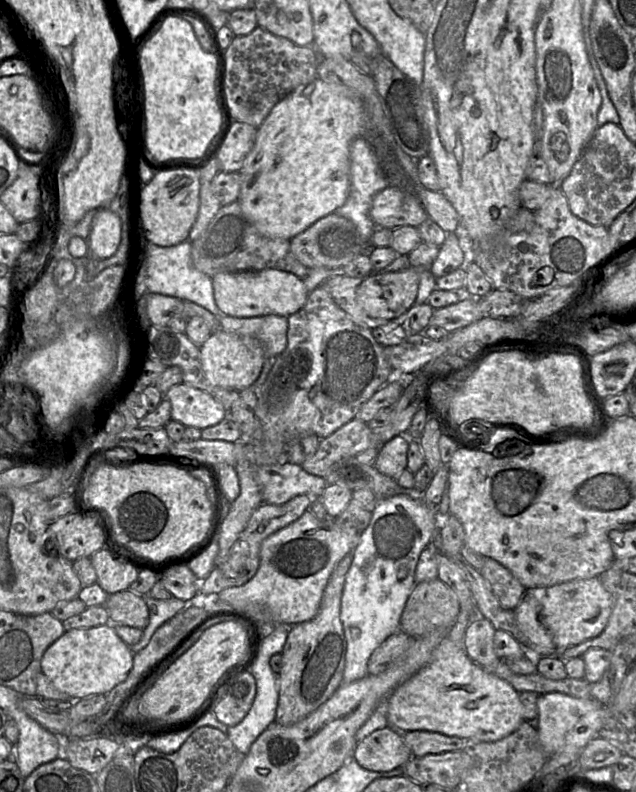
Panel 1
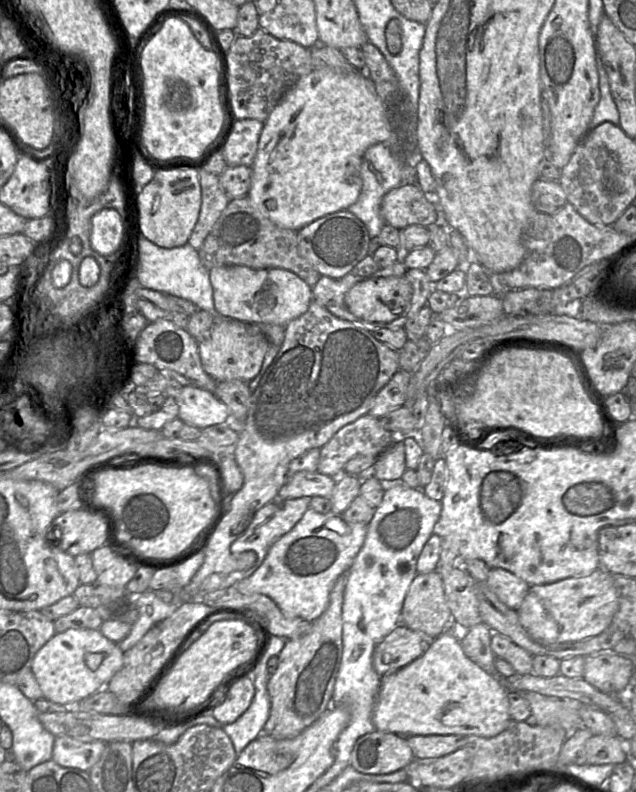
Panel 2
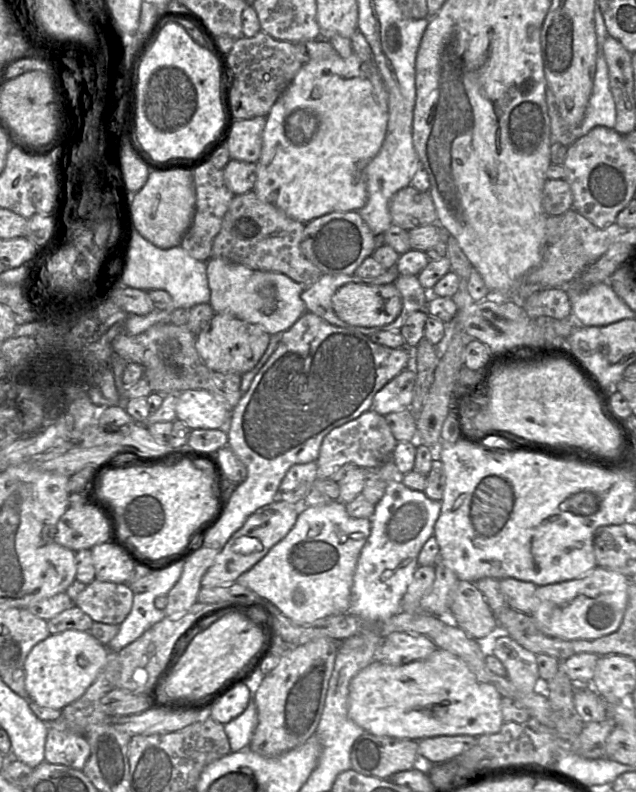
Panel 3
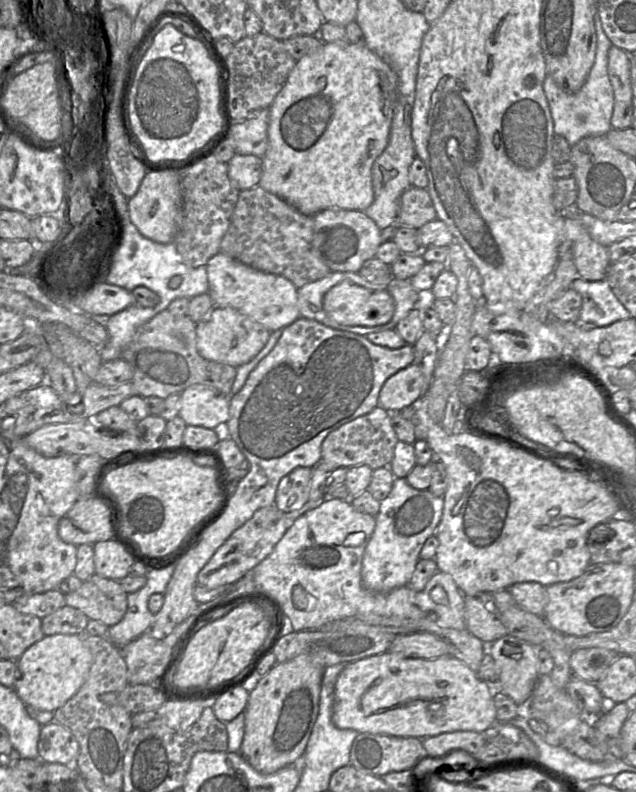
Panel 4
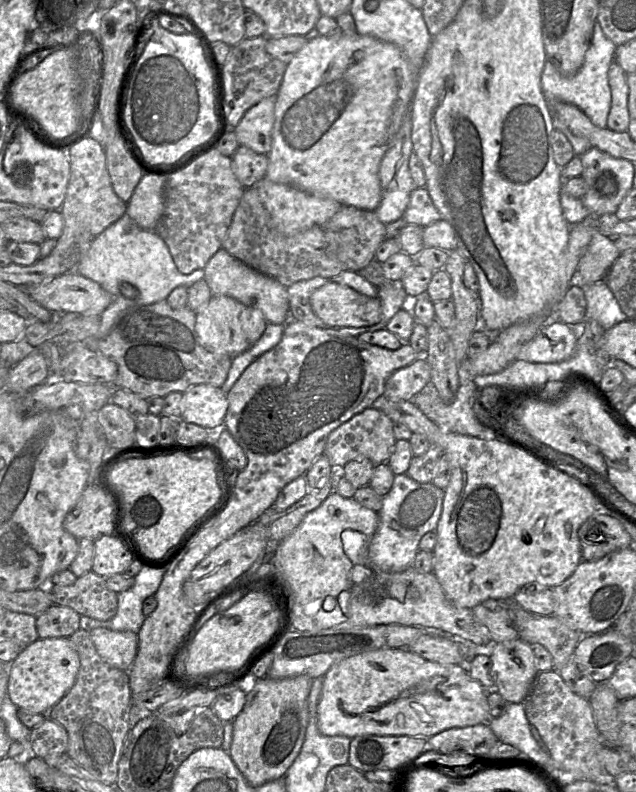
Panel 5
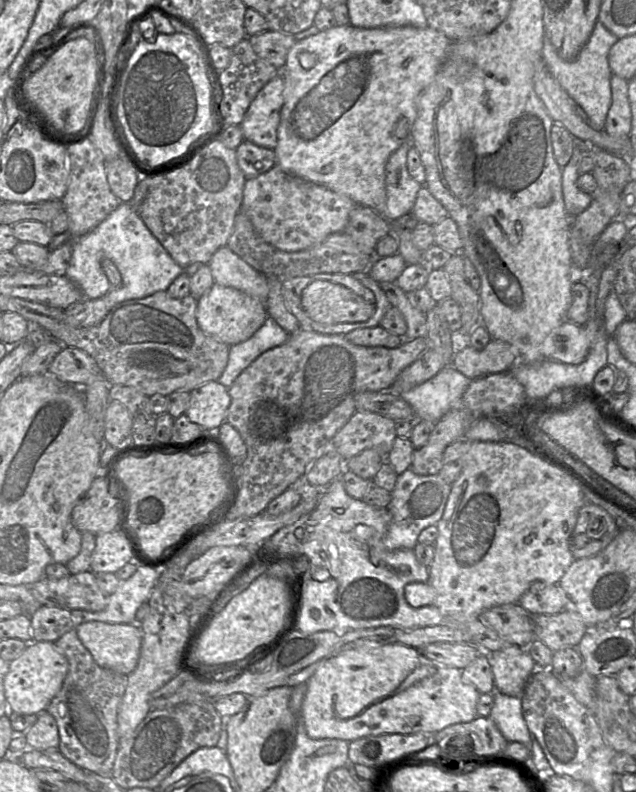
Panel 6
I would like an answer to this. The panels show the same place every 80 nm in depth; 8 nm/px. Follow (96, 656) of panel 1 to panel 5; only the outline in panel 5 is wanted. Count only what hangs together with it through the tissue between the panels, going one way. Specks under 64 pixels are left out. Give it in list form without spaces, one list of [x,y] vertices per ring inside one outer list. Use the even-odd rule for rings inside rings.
[[[39,638],[24,647],[9,664],[7,695],[18,709],[46,714],[73,687],[80,667],[79,656],[69,638]]]

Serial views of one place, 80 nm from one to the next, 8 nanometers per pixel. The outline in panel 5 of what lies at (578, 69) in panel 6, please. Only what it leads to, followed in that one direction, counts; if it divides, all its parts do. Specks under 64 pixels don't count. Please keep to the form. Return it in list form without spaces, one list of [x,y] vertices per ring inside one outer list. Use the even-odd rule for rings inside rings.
[[[597,20],[594,24],[591,45],[585,54],[584,64],[575,75],[571,77],[561,75],[555,66],[548,59],[546,60],[541,85],[547,101],[563,101],[573,104],[584,111],[594,125],[606,128],[612,104],[608,72],[615,61],[616,48],[615,43],[604,34]]]

